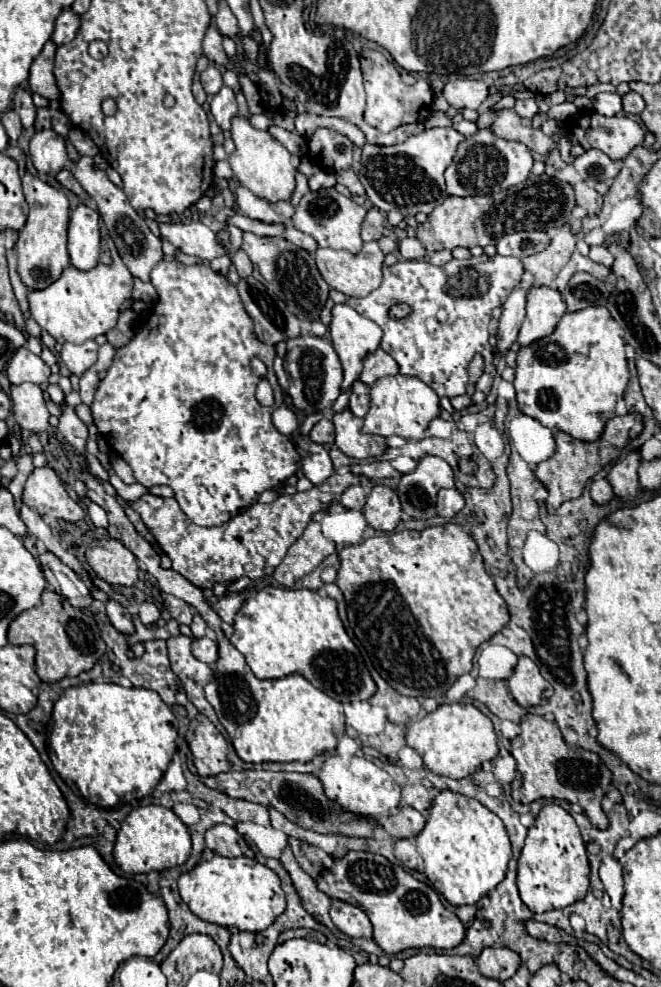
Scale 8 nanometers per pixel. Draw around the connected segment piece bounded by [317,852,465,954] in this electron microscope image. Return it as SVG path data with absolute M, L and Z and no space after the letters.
M347 852L343 858L335 858L331 868L321 870L317 888L331 900L359 906L373 924L373 940L387 954L425 946L451 950L465 938L465 926L441 904L439 894L431 886L415 880L399 864L391 864L381 854Z

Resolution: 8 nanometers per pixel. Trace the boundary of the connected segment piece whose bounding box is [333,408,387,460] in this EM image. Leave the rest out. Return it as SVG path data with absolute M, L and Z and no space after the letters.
M347 410L333 416L335 424L335 446L351 458L375 458L385 454L387 440L383 436L365 434L363 418L357 418Z

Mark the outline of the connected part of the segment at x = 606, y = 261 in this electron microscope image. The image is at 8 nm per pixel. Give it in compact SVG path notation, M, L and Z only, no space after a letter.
M591 246L591 252L589 252L589 258L597 264L603 264L603 266L613 266L613 254L605 248L605 246Z

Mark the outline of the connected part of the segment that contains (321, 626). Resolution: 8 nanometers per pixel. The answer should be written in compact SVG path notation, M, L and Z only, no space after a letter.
M265 586L255 596L247 598L235 614L229 642L245 656L245 662L257 678L301 674L315 688L343 704L369 700L377 690L357 646L339 620L337 602L307 588L291 590Z

